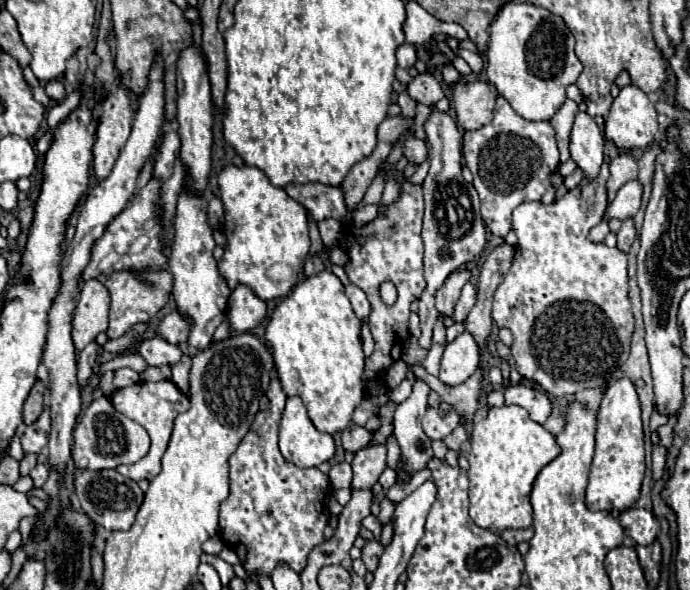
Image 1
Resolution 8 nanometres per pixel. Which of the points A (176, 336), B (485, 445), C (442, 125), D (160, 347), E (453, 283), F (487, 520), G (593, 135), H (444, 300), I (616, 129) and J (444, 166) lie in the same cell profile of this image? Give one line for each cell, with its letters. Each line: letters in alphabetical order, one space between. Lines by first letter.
A
B F
C J
D
E H
G
I

